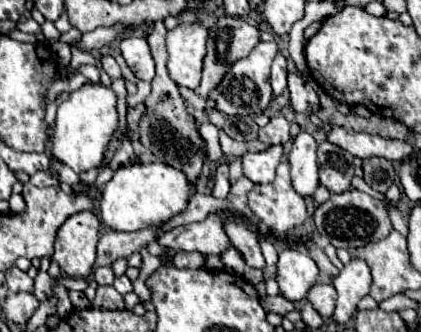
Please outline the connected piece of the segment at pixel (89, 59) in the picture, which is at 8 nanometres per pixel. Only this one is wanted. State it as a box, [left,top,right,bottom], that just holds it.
[69,43,95,69]

